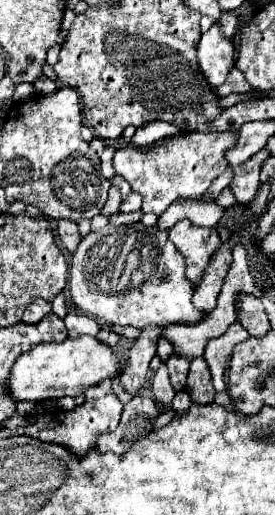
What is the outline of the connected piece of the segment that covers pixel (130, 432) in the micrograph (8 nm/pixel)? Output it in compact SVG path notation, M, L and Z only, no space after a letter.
M135 395L121 415L117 431L105 433L97 439L97 449L101 453L125 453L135 441L147 437L153 431L155 419L159 417L159 405L151 397Z

